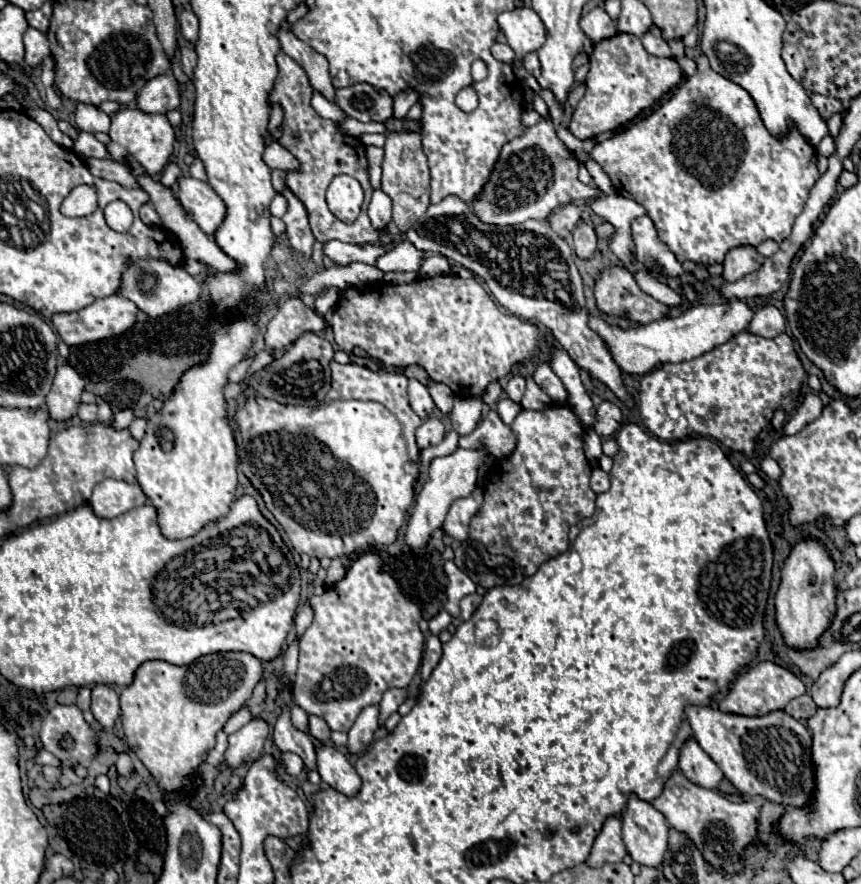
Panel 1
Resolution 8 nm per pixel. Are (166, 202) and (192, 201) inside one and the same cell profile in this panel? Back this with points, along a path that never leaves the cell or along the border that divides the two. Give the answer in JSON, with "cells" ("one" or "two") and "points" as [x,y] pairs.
{"cells":"two","points":[[176,193],[176,197],[178,197],[179,202],[183,205],[183,210],[185,210],[187,216],[190,216],[191,220],[195,221]]}

